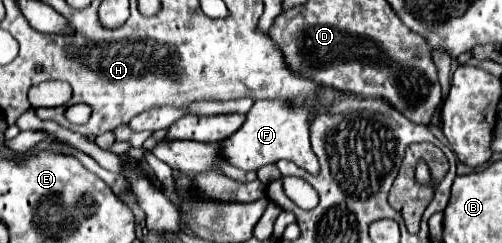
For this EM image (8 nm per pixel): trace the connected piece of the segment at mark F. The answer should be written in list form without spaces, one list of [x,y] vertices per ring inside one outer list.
[[[257,100],[253,108],[247,112],[243,126],[221,142],[219,158],[245,172],[257,172],[265,164],[291,160],[299,168],[317,176],[321,170],[319,160],[309,146],[309,112],[313,106],[315,102],[307,102],[303,108],[297,108],[293,104],[283,104],[279,100],[271,100],[271,102]]]

